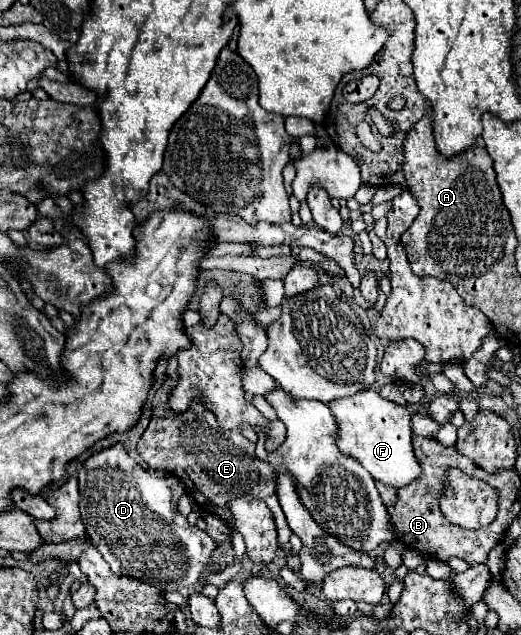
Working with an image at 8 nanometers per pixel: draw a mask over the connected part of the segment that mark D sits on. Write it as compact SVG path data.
M122 445L90 457L78 475L80 513L92 545L108 561L116 575L146 581L160 591L178 591L198 583L204 567L210 565L214 541L206 531L188 525L176 509L184 485L176 477L156 477L128 457Z

